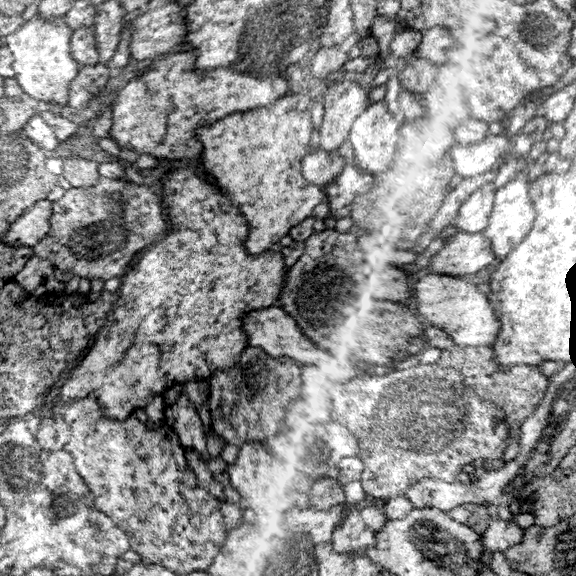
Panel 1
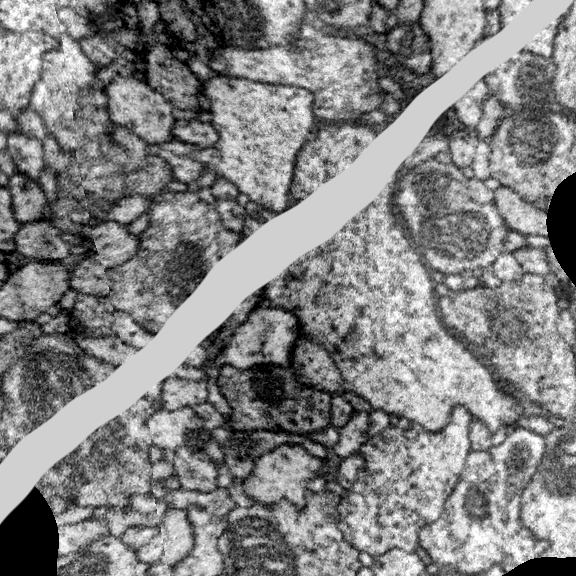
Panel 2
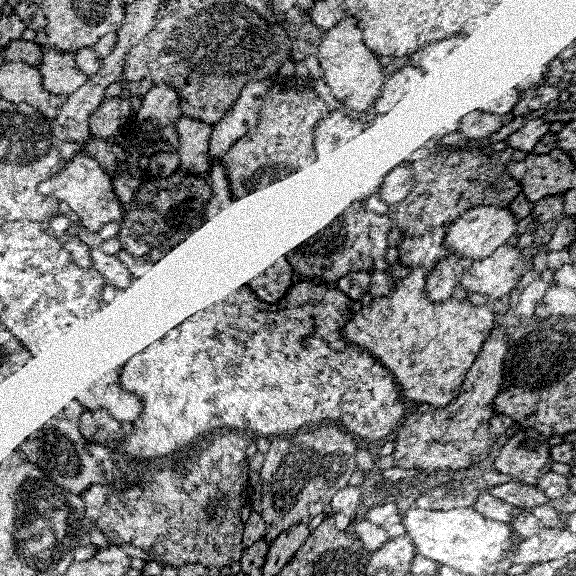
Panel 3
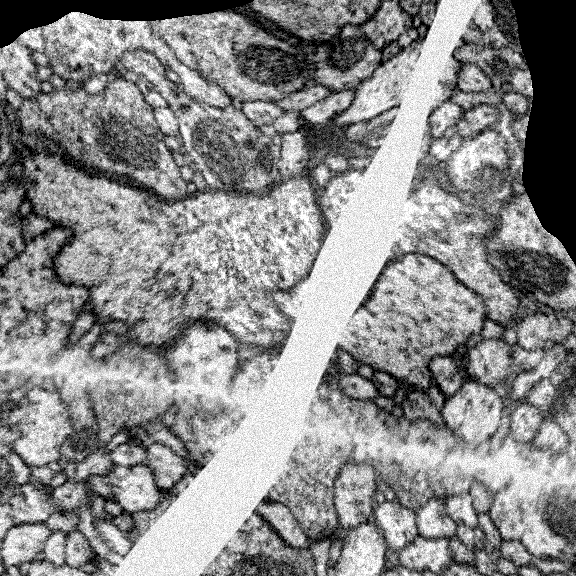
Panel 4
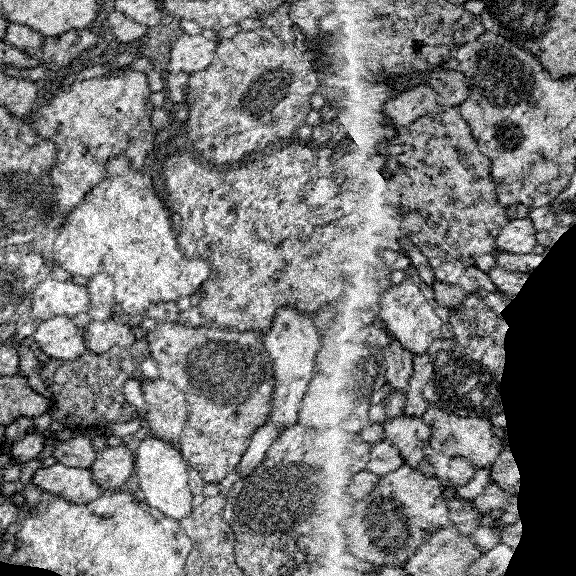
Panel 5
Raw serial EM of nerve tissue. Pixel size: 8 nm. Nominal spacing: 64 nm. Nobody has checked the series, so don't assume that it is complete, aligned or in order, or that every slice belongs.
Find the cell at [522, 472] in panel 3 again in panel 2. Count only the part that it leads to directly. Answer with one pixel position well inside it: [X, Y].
[344, 1]

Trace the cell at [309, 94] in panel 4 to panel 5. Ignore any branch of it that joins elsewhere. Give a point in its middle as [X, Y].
[142, 7]

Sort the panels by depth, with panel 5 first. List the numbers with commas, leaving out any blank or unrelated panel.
5, 1, 3, 2, 4

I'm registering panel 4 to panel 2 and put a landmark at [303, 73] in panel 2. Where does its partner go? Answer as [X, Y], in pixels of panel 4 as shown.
[436, 242]

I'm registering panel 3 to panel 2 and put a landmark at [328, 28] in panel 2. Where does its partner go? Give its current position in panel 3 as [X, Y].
[503, 436]

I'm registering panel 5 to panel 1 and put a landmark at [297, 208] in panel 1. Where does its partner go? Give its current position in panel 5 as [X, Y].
[147, 296]

